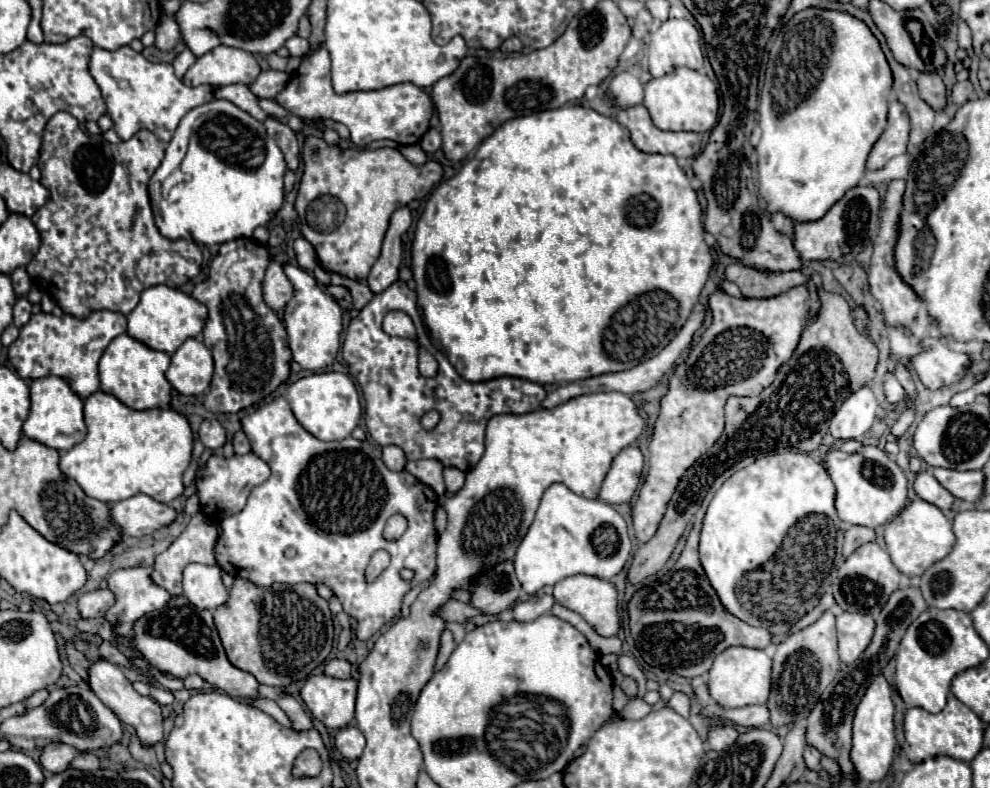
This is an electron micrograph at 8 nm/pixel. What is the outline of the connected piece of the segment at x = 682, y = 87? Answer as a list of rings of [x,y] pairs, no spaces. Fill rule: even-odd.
[[[680,66],[674,72],[652,78],[644,86],[644,106],[650,112],[652,122],[660,130],[688,130],[688,132],[708,132],[718,122],[718,92],[714,82],[692,68]]]

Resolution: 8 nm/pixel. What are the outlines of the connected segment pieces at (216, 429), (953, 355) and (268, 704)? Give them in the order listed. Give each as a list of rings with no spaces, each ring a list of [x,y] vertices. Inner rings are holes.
[[[216,418],[204,420],[202,426],[200,426],[200,430],[198,430],[198,436],[200,436],[202,444],[206,448],[210,448],[210,450],[218,450],[226,442],[226,430],[222,428],[222,424]]]
[[[926,336],[920,342],[924,350],[910,358],[910,364],[920,376],[920,382],[930,390],[956,384],[964,378],[966,368],[972,364],[968,354],[952,352],[944,338]]]
[[[254,698],[252,700],[252,704],[254,706],[258,706],[262,712],[266,712],[266,714],[270,714],[276,722],[280,722],[282,726],[286,726],[286,728],[292,728],[292,722],[290,722],[290,718],[286,716],[286,712],[274,702],[274,700],[262,700],[262,698]]]

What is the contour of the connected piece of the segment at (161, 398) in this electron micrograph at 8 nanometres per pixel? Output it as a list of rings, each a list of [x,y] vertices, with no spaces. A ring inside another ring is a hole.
[[[120,334],[110,342],[100,358],[100,390],[106,394],[116,396],[122,404],[134,410],[148,410],[148,408],[168,408],[170,404],[170,382],[166,380],[166,368],[170,364],[170,354],[152,350],[144,342]]]

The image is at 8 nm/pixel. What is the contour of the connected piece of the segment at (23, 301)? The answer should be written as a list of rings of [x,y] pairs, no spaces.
[[[24,296],[18,298],[18,302],[14,306],[14,324],[20,328],[30,320],[30,316],[32,316],[32,304]]]

